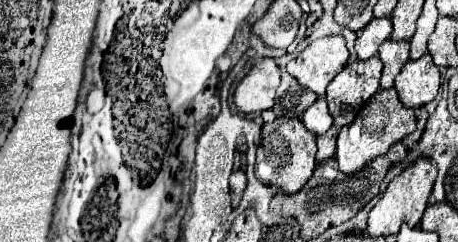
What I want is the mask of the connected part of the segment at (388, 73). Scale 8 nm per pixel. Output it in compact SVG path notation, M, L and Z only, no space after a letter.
M386 39L378 47L378 57L384 63L382 79L380 79L380 87L382 89L390 89L394 85L394 79L400 73L400 67L408 61L408 51L410 51L410 43L408 41Z

